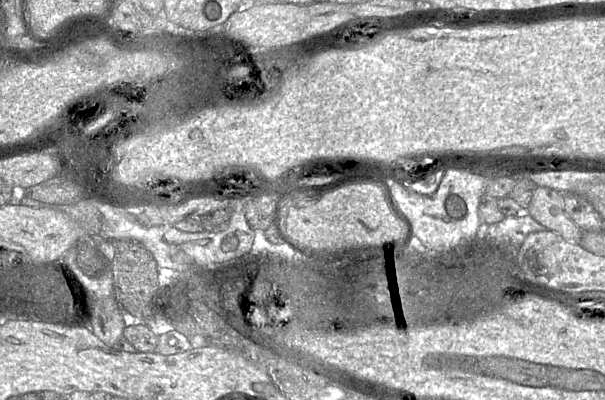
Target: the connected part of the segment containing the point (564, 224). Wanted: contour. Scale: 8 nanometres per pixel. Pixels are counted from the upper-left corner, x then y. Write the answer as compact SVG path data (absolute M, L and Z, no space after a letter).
M538 186L527 207L527 213L547 230L556 232L569 243L580 243L583 231L564 211L562 193Z

